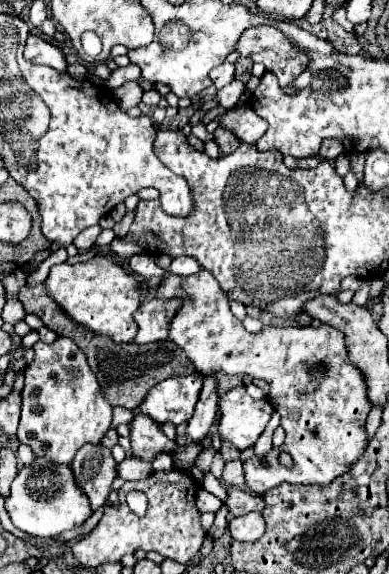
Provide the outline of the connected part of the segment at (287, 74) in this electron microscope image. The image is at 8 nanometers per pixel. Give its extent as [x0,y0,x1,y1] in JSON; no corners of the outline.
[236,27,308,93]

